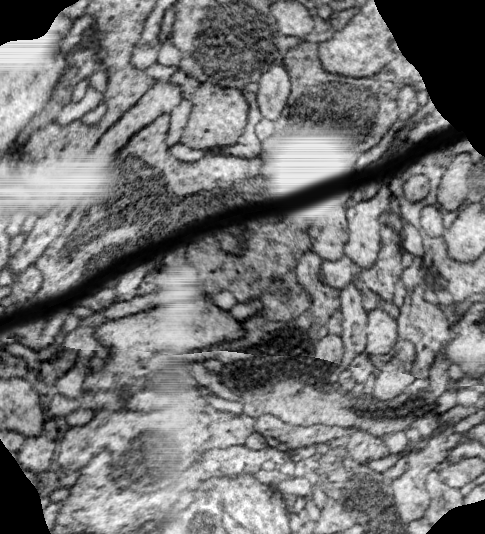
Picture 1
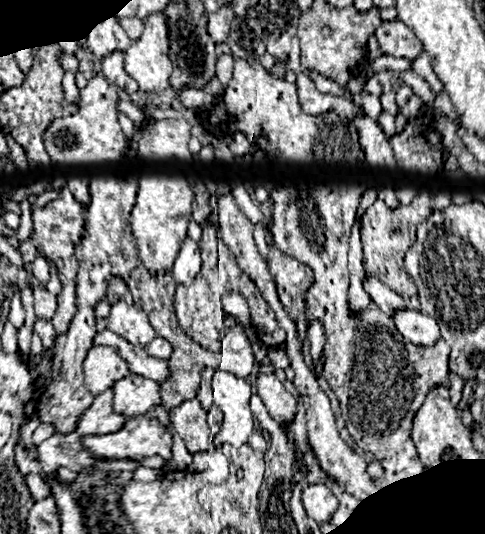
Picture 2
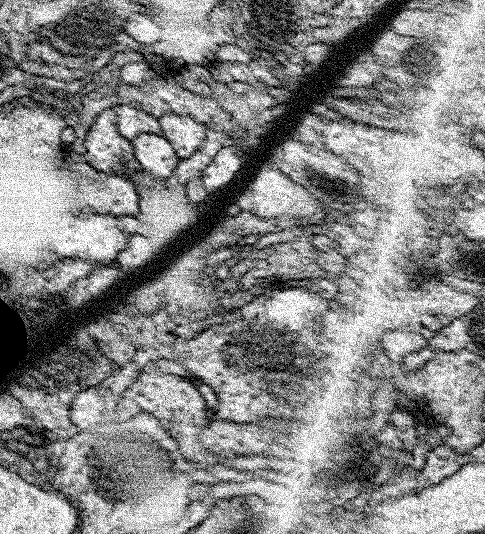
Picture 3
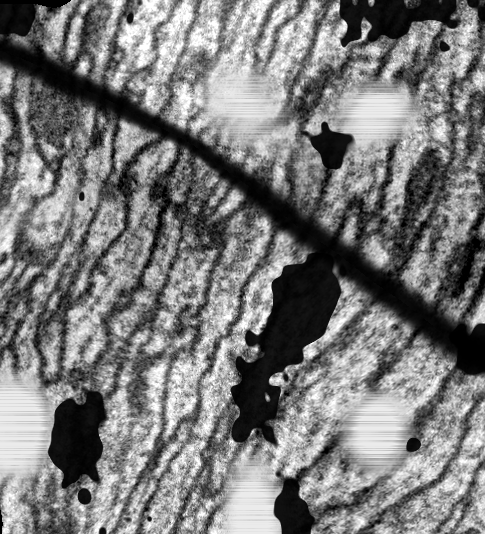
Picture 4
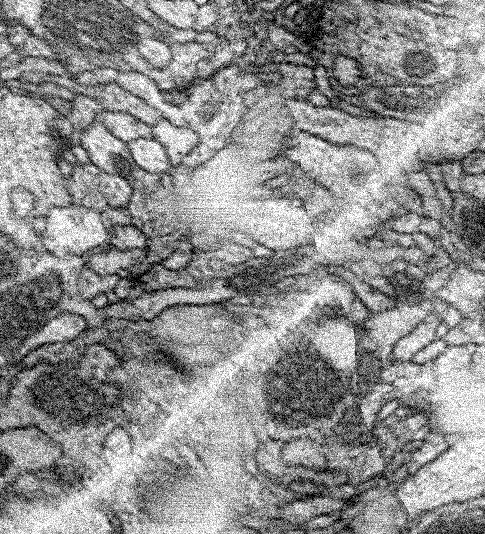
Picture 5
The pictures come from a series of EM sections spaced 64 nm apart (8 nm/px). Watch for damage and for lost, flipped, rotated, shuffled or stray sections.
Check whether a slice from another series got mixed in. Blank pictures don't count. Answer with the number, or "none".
4

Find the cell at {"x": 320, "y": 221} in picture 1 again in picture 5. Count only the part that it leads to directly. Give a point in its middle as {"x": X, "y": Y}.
{"x": 130, "y": 237}

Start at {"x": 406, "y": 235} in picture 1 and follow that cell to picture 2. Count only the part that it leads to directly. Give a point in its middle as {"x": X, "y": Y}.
{"x": 234, "y": 396}

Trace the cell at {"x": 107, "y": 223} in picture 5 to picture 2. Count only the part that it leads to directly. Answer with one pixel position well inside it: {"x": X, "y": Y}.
{"x": 207, "y": 395}

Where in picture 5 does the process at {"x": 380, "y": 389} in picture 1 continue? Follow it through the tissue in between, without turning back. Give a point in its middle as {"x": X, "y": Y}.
{"x": 180, "y": 143}

